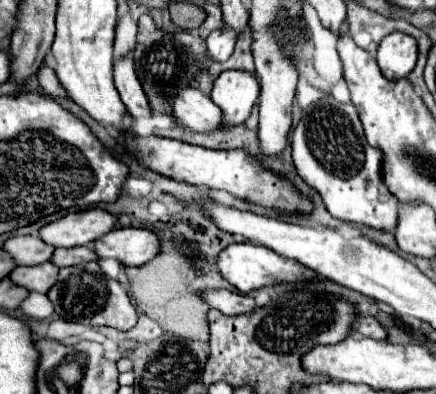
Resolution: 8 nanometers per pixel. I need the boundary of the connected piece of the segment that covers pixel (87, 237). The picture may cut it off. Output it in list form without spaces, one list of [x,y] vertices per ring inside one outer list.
[[[89,208],[89,210],[69,212],[61,220],[45,224],[39,230],[39,238],[51,246],[73,248],[73,246],[91,244],[93,240],[107,234],[113,226],[115,226],[113,214],[101,208]]]

